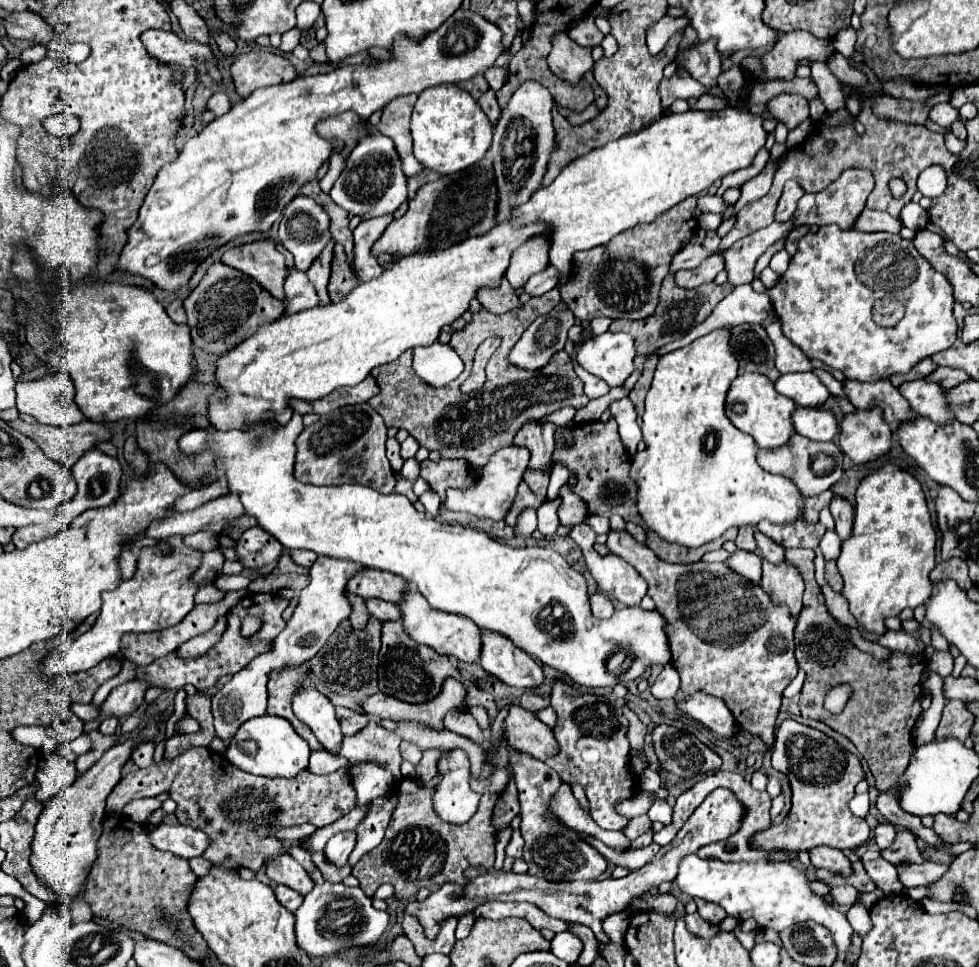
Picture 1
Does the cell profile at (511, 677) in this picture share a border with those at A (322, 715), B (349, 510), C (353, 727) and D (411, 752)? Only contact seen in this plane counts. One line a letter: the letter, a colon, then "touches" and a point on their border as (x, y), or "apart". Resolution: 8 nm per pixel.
A: apart
B: touches (514, 645)
C: apart
D: apart

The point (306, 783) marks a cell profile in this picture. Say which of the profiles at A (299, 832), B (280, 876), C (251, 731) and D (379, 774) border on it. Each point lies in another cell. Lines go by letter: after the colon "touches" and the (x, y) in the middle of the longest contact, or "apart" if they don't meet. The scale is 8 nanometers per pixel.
A: touches (298, 825)
B: touches (272, 857)
C: touches (260, 775)
D: touches (352, 786)

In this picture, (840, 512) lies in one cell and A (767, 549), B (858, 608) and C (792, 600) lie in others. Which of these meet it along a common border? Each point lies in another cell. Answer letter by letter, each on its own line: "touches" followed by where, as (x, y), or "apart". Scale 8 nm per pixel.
A: apart
B: touches (852, 523)
C: apart

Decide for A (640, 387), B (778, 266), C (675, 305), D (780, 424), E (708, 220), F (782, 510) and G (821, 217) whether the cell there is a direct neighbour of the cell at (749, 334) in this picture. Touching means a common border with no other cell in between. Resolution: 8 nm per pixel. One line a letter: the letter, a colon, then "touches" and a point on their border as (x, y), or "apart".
A: apart
B: apart
C: apart
D: touches (760, 374)
E: apart
F: touches (733, 352)
G: apart

